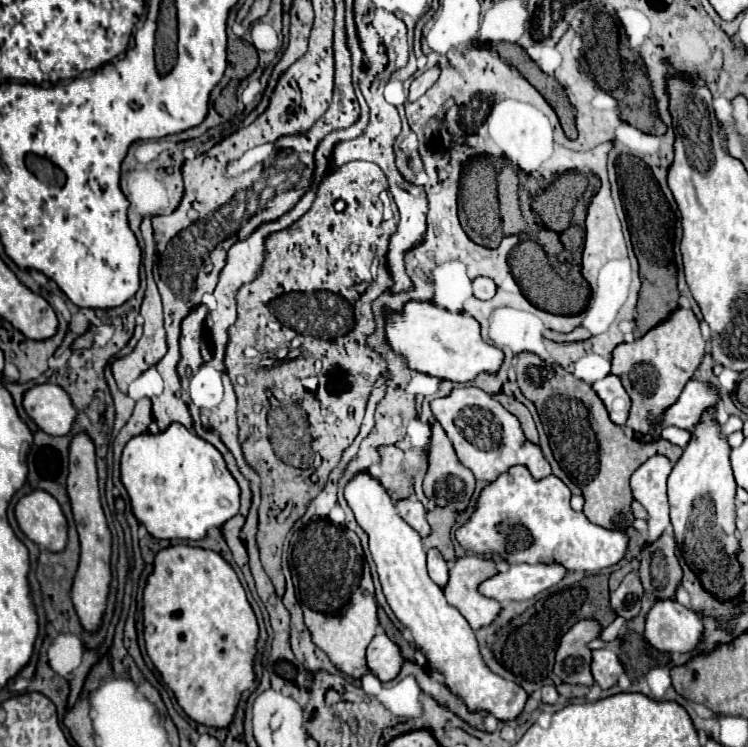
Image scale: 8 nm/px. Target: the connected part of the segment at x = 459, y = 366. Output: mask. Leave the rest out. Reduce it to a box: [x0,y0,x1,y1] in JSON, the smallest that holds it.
[386,301,504,383]

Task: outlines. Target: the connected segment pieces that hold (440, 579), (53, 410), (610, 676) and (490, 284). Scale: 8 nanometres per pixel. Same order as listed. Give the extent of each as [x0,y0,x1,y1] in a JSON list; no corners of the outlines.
[[428,549,448,587],[24,383,78,437],[592,649,624,689],[474,277,496,299]]

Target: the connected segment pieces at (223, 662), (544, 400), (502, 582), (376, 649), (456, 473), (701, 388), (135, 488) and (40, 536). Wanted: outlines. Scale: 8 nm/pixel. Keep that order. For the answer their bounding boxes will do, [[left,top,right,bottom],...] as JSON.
[[144,545,258,729],[514,351,682,531],[480,558,568,603],[368,629,404,681],[424,423,476,513],[662,379,720,431],[120,423,240,539],[16,489,68,553]]

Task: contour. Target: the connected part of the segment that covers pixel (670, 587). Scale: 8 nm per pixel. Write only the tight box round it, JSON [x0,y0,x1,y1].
[640,531,682,601]

